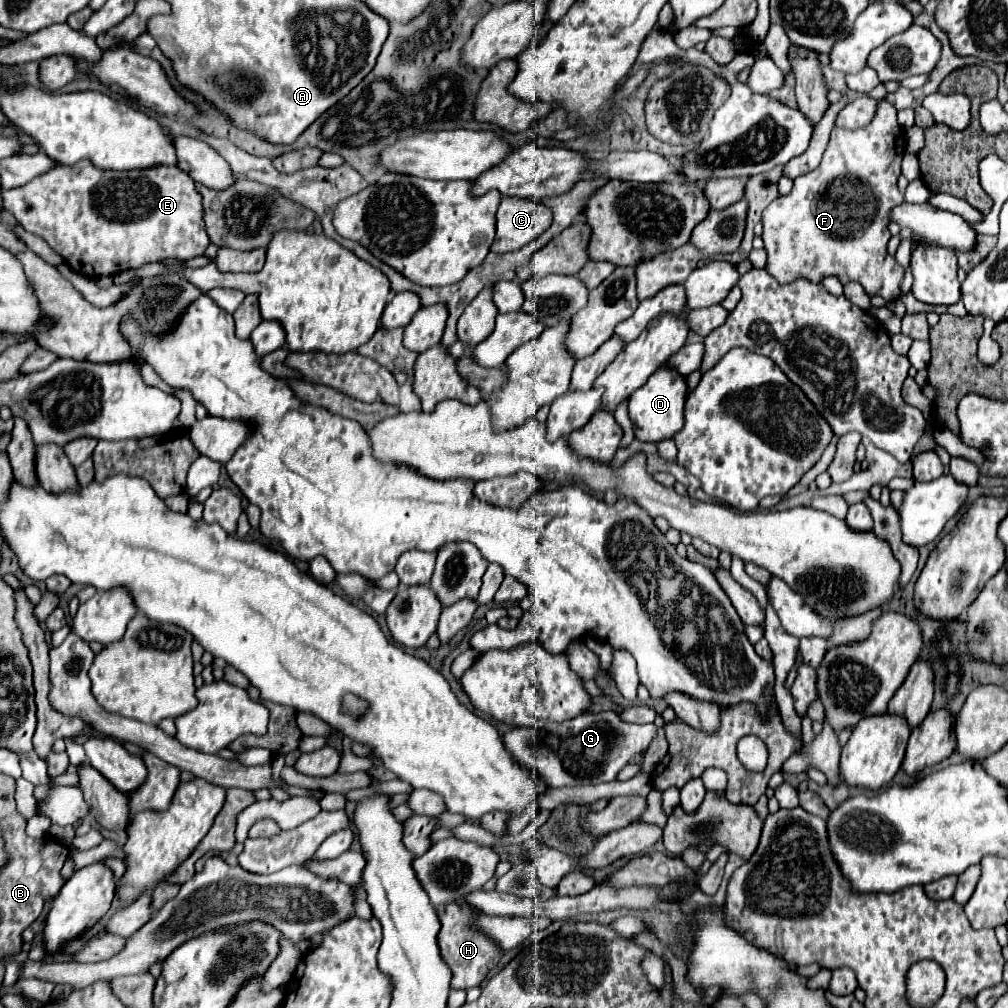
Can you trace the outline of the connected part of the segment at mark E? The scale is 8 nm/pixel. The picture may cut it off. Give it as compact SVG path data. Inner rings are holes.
M91 161L77 165L57 165L57 169L51 169L51 173L45 173L43 177L35 177L27 185L1 189L1 195L3 207L11 211L13 217L29 233L45 239L55 253L67 259L65 263L73 271L89 279L97 279L101 275L117 275L155 261L193 259L197 255L203 255L209 245L209 235L205 231L203 219L203 197L195 189L195 181L185 171L169 165L131 171L105 171L97 169Z

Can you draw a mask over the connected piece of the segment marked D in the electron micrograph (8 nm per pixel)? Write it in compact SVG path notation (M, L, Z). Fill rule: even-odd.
M661 365L657 373L653 373L649 381L641 385L637 391L633 391L629 397L629 417L633 421L635 437L641 441L655 443L677 433L677 429L681 429L683 425L685 397L687 397L687 379L669 365Z

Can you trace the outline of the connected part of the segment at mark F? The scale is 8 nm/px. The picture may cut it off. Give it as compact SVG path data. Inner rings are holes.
M885 99L879 103L873 121L865 129L847 131L835 127L819 167L801 177L795 177L791 193L773 201L773 205L769 205L763 213L763 241L769 255L769 273L779 283L789 283L799 275L819 283L823 277L835 275L841 279L841 283L859 281L867 295L881 295L885 301L897 299L901 295L903 269L897 265L895 257L887 255L887 241L891 237L887 229L887 213L893 205L903 201L903 195L897 189L903 153L905 141L901 141L897 109Z

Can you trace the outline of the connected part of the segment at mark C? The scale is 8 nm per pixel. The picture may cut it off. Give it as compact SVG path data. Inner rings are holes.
M503 197L497 211L497 237L493 243L495 253L521 249L549 229L553 213L541 201Z

